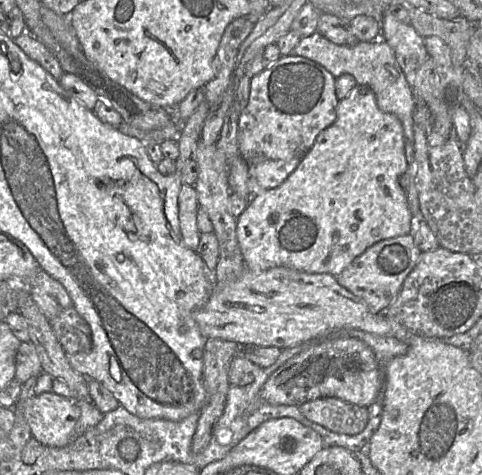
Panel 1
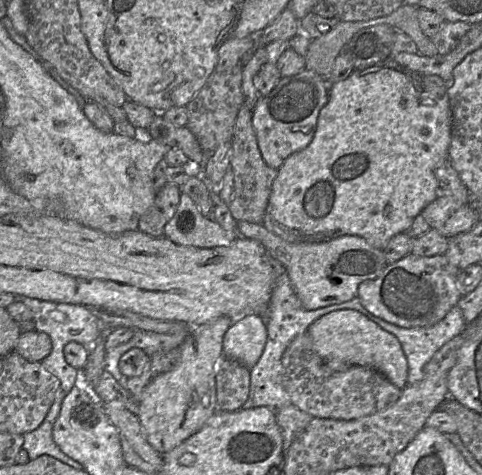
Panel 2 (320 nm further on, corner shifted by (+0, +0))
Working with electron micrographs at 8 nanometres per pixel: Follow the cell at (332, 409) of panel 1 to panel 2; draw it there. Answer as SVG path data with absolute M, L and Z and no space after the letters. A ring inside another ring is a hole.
M308 332L296 336L282 356L281 384L293 405L313 418L354 420L392 406L401 389L370 367L353 366L345 371L331 370L315 352Z

